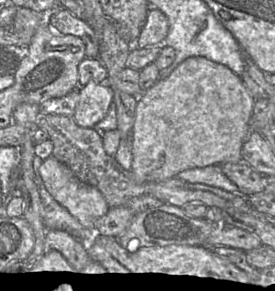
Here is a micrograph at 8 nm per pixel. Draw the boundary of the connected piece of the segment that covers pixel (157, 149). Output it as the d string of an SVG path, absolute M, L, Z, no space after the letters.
M193 56L180 63L171 74L158 80L138 97L132 129L132 164L130 172L136 181L159 182L178 173L211 165L240 162L242 146L251 131L254 99L240 76L221 64Z

